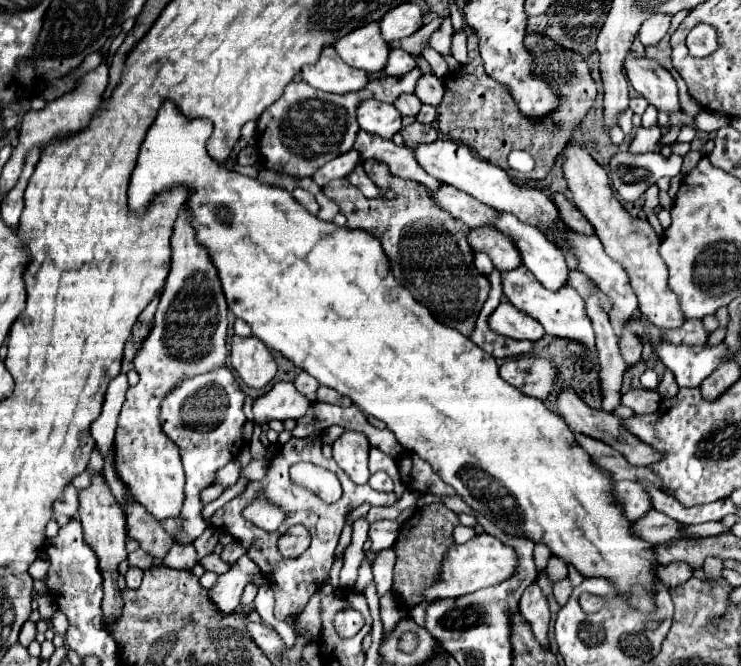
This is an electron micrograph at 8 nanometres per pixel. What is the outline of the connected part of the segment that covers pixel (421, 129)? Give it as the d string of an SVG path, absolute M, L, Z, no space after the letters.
M415 122L415 124L411 124L411 126L405 126L405 128L401 130L401 136L403 136L407 148L417 148L417 146L421 146L421 144L431 144L431 142L435 142L435 140L437 140L437 130L435 130L433 126L429 126L429 124L419 124L419 122Z

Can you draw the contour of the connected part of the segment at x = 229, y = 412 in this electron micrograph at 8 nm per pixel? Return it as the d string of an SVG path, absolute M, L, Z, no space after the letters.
M227 366L181 380L161 402L159 424L165 436L179 446L185 470L185 502L179 514L181 530L175 534L177 544L191 544L207 528L207 522L201 518L203 504L199 492L213 484L215 472L229 464L243 446L243 424L247 420L243 402L245 392Z

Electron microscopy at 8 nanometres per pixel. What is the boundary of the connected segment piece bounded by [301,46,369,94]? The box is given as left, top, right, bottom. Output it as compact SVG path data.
M333 46L323 48L319 62L313 66L303 66L301 74L309 86L333 94L357 92L369 82L367 74L363 74L363 70L351 70Z

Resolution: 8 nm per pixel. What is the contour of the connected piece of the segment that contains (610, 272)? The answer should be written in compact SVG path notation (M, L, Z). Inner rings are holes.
M569 232L567 234L567 242L569 246L575 250L577 258L579 258L579 270L583 274L587 274L611 300L613 300L613 312L611 312L611 324L613 328L621 330L621 324L623 324L623 318L631 318L633 312L639 308L639 302L637 302L637 296L629 284L629 276L627 272L623 270L623 266L615 260L611 260L605 250L603 250L603 244L597 236L581 236L581 234L575 234L575 232Z

